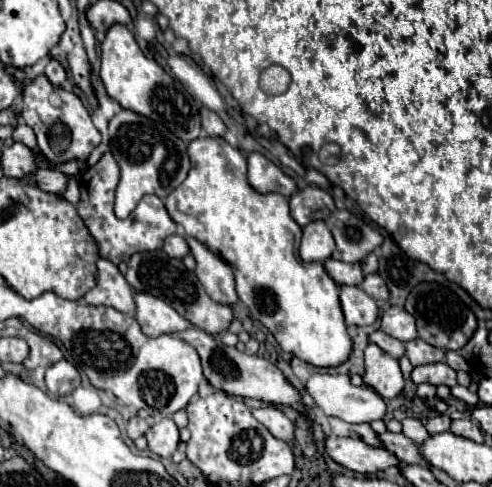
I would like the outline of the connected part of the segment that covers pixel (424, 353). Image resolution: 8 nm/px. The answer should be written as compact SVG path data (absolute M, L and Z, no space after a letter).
M421 338L405 342L405 354L409 356L413 366L433 364L433 362L443 362L445 360L445 350L433 348L431 344L425 344L425 340L421 340Z

